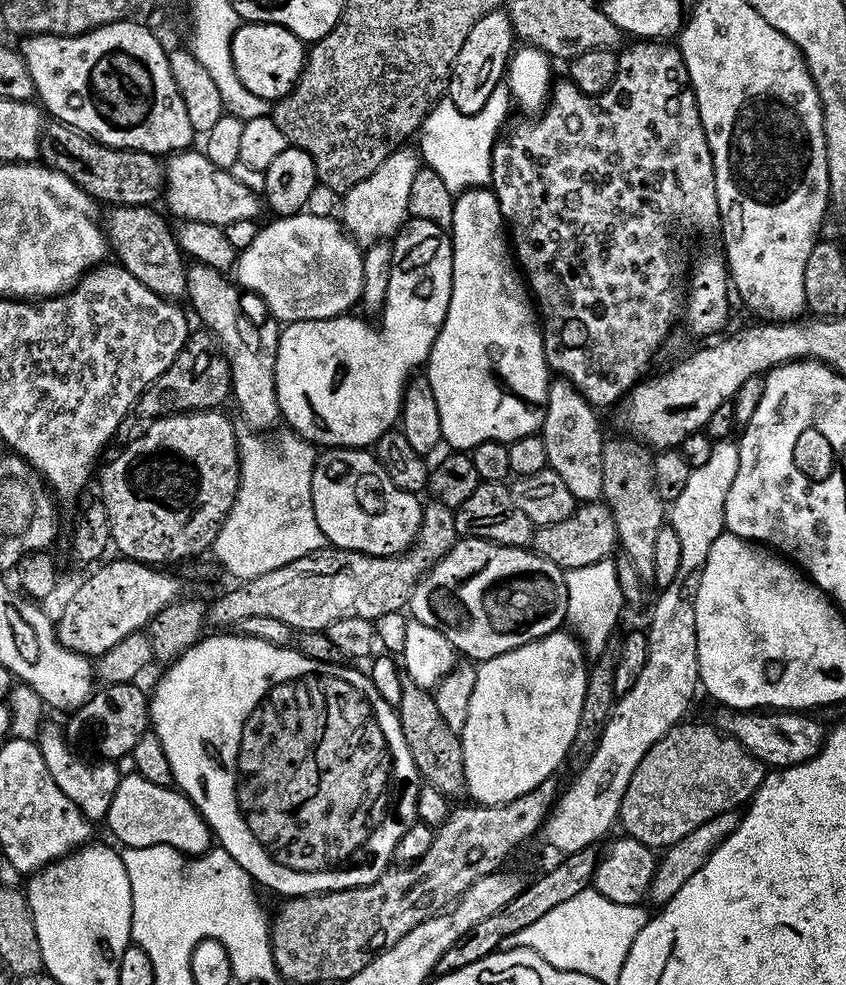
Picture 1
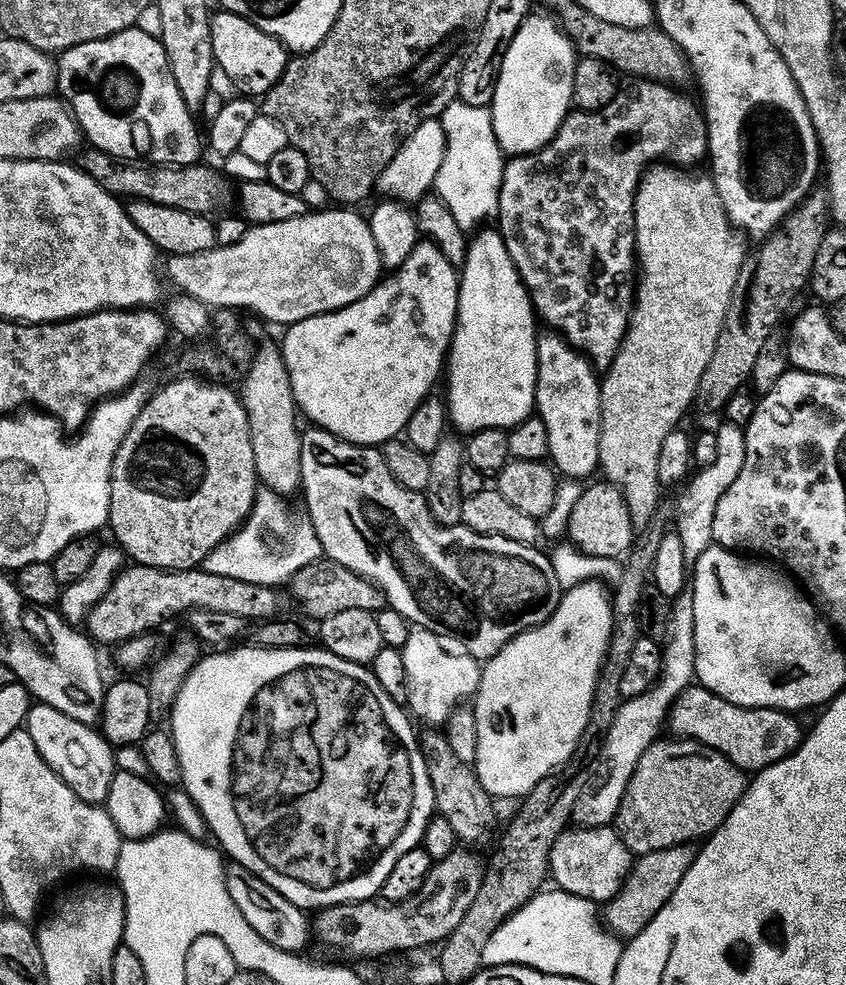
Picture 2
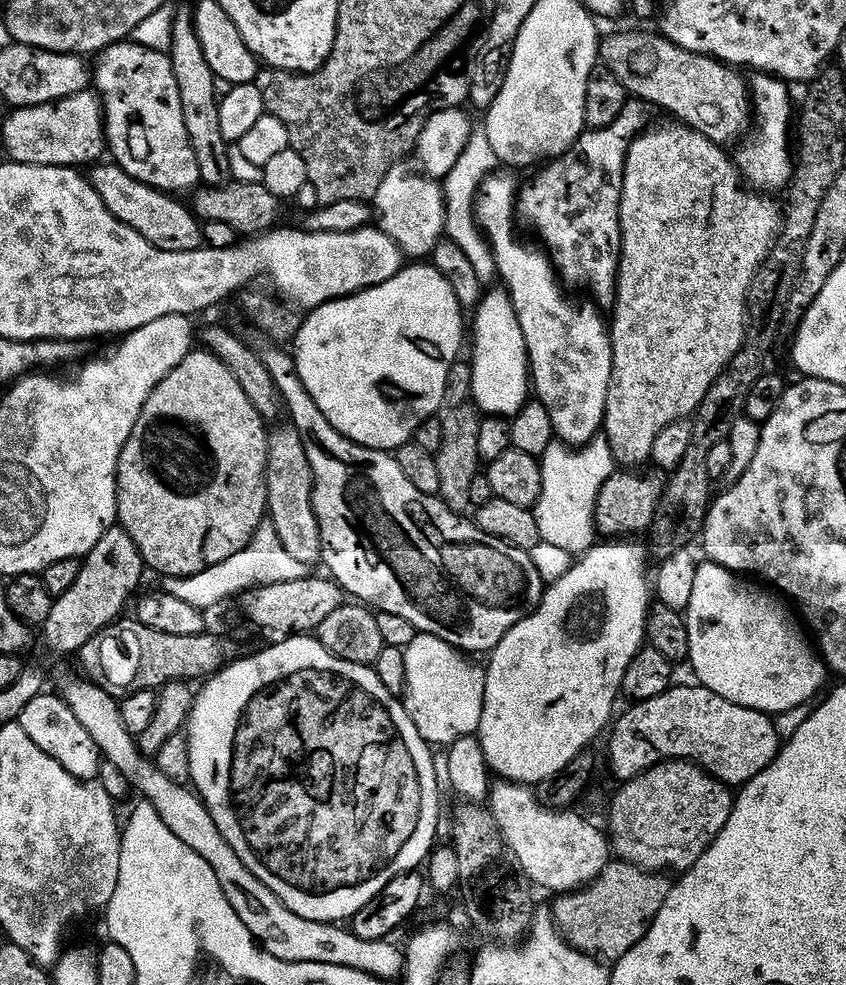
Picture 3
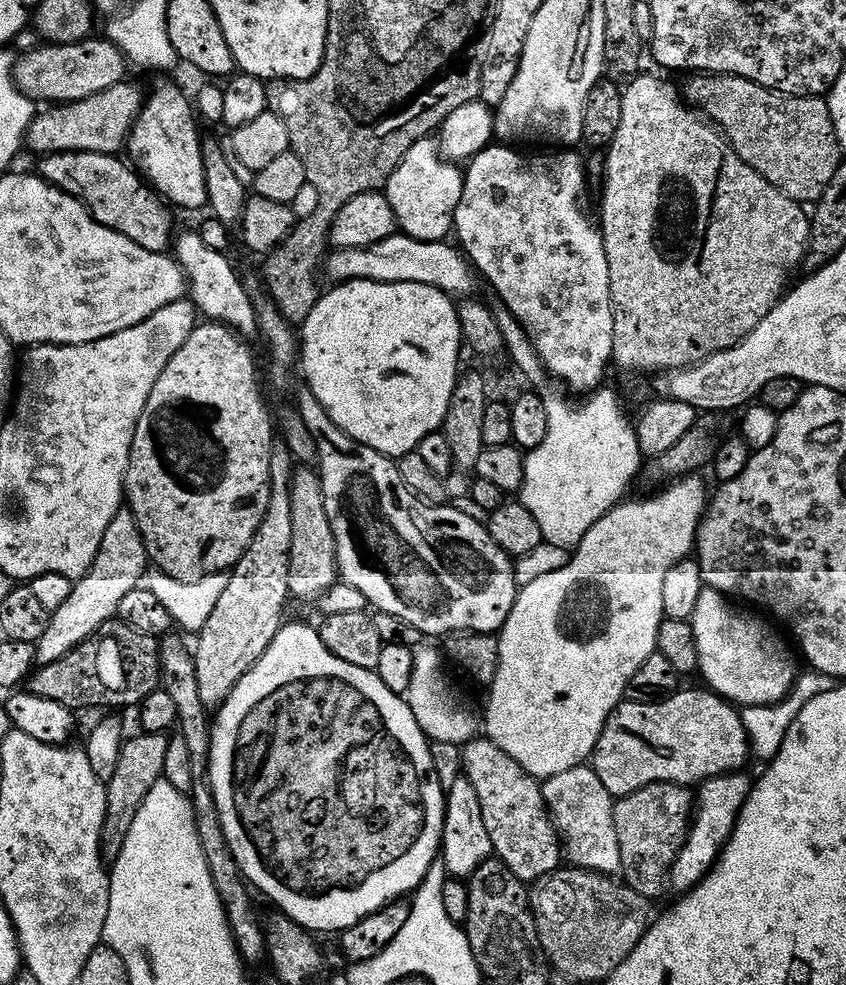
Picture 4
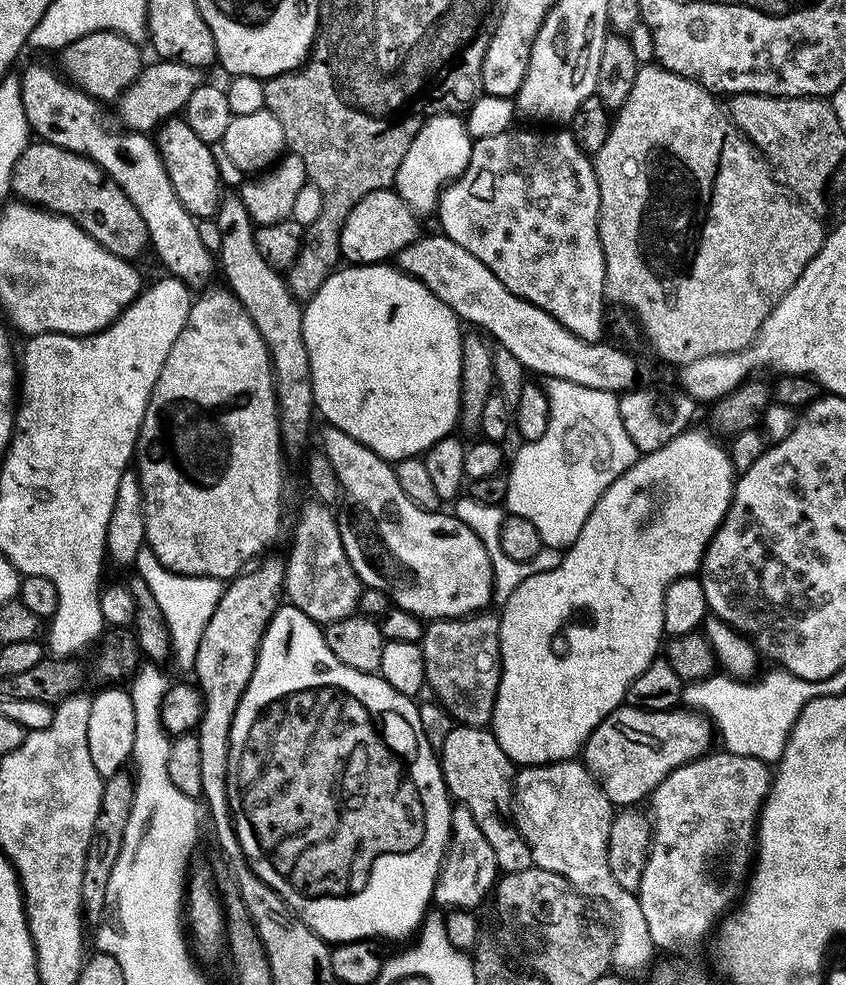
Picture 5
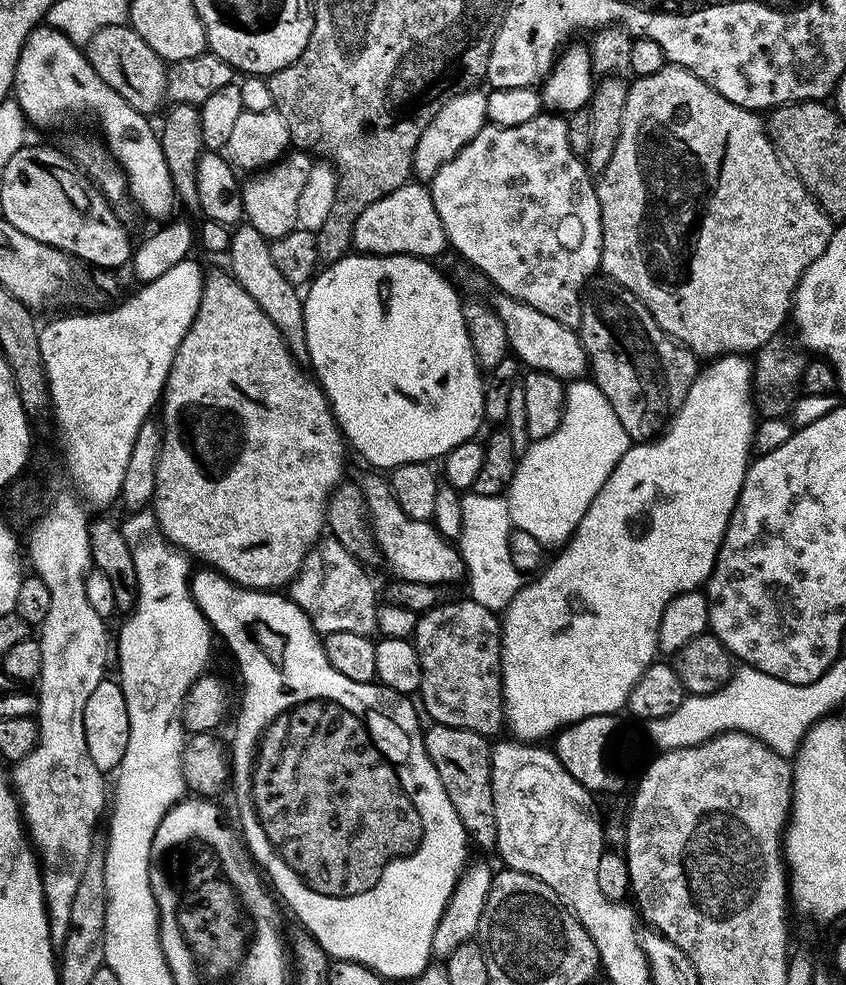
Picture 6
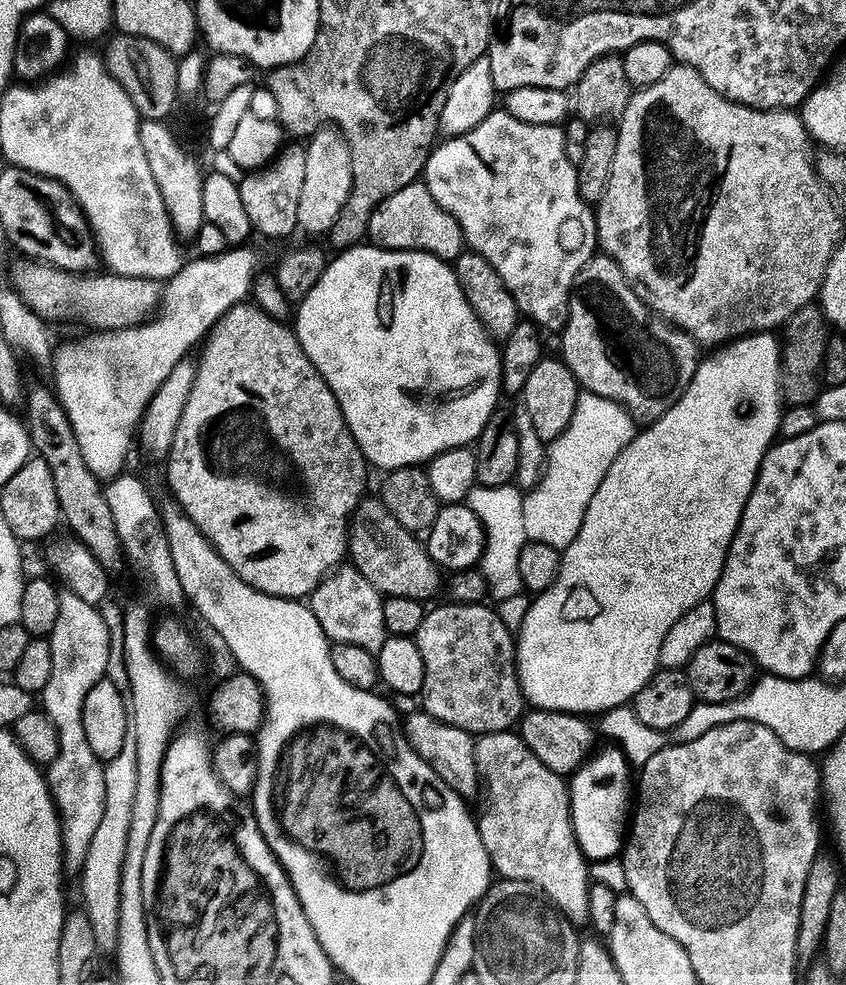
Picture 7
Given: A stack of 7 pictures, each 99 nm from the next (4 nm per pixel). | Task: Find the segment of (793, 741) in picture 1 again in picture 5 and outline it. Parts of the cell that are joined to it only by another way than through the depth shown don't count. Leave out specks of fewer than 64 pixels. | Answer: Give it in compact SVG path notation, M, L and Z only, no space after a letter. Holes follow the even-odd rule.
M621 706L615 708L590 734L582 749L582 763L587 766L588 773L596 779L598 786L606 794L606 798L614 806L636 806L639 800L647 801L652 791L663 782L678 766L686 766L686 762L697 760L699 756L707 756L714 744L712 721L699 712L693 712L683 706L677 706L665 712L642 710Z

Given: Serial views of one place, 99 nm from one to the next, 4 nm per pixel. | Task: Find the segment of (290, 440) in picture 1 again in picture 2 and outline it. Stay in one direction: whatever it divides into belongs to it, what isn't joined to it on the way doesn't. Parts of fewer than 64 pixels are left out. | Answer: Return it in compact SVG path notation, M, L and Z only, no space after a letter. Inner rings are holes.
M261 487L256 493L256 500L252 504L250 514L244 519L244 523L228 537L222 541L217 548L210 550L206 554L203 562L203 569L210 574L222 574L226 578L242 578L242 582L254 582L255 584L271 584L280 586L280 583L291 581L292 575L302 566L314 564L321 559L322 549L316 531L312 529L312 521L307 515L300 514L300 517L288 509L289 501L272 492L266 487Z

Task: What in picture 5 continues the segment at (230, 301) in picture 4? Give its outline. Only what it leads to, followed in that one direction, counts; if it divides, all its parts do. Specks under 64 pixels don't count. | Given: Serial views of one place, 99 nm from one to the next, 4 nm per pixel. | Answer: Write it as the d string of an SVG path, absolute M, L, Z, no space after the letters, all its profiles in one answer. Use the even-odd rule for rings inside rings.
M32 64L20 76L22 106L26 110L29 129L35 135L37 132L40 135L37 137L45 144L62 146L88 157L124 191L130 202L134 202L138 214L142 214L151 251L156 251L169 277L195 286L217 275L217 257L202 242L197 217L191 216L186 206L182 206L178 194L174 194L174 182L170 182L170 174L166 174L166 166L155 139L143 132L130 132L120 126L112 128L107 114L100 109L103 108L101 101L77 88L53 68Z

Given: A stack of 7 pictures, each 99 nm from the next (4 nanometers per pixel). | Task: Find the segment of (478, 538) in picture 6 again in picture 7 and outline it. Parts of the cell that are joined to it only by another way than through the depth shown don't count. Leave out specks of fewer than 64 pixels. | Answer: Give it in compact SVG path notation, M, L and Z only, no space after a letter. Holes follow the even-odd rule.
M511 483L493 488L477 486L468 495L466 503L484 528L484 552L478 567L488 583L488 596L496 600L512 600L524 588L518 574L518 554L522 554L522 546L528 540L526 526L522 526L524 496L521 489Z

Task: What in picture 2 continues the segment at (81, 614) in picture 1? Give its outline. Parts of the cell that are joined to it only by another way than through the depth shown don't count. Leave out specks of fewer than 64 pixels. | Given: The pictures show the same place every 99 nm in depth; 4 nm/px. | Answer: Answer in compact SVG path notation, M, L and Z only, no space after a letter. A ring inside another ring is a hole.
M129 563L114 578L110 590L88 611L86 632L97 645L115 646L135 636L151 633L168 615L186 614L194 608L218 610L221 614L238 614L250 622L270 620L281 615L280 596L271 584L242 582L242 578L226 578L210 574L203 567L170 572L166 568L151 568Z

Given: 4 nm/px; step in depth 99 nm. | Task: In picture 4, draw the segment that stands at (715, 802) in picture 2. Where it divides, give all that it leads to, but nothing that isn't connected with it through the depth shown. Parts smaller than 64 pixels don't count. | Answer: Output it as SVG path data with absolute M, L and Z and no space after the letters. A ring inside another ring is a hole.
M654 782L619 797L613 803L614 834L618 834L618 854L623 883L638 894L655 898L668 879L676 851L688 837L688 826L694 816L694 796L685 785Z

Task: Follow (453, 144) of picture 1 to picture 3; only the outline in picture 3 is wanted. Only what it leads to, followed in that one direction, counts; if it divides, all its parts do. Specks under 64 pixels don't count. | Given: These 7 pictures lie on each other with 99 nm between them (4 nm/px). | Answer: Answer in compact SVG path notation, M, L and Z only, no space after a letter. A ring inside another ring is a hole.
M474 130L468 136L462 154L444 176L441 188L444 192L444 233L468 258L481 286L491 285L496 279L496 264L492 249L487 244L475 218L476 192L481 182L499 163L498 158L482 130Z

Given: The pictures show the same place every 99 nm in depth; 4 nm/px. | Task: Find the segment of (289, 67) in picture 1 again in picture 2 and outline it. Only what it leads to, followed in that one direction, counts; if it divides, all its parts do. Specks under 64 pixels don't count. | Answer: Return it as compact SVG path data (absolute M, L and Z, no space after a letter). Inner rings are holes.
M216 10L212 12L210 42L214 50L216 67L226 70L226 78L234 82L237 93L252 98L263 97L265 92L282 78L290 59L290 53L277 36L258 30L246 18L233 12Z

